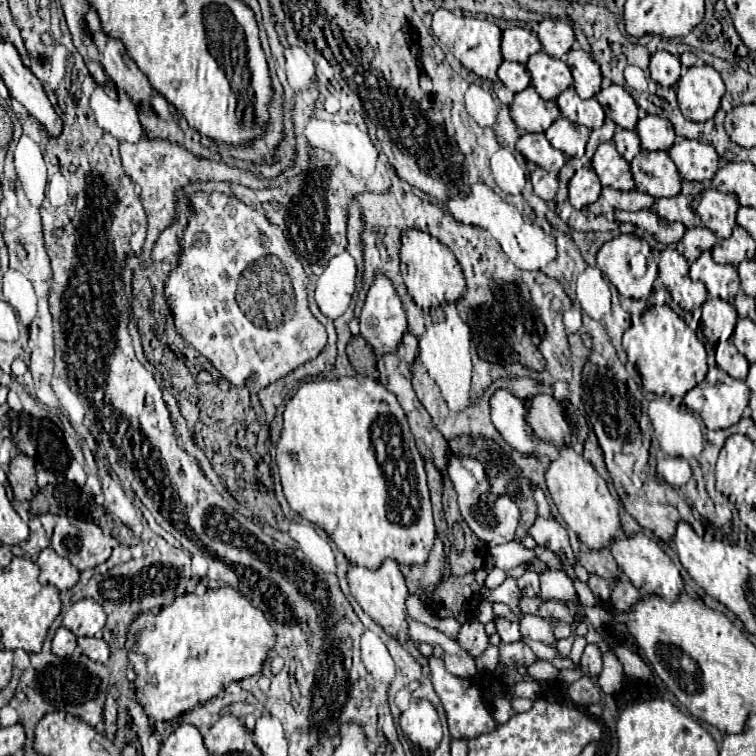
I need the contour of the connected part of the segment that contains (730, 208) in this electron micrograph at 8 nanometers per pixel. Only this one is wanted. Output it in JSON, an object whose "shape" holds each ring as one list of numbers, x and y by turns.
{"shape":[[706,189,692,201,692,207,706,229,710,229,718,239,726,239,736,225,736,211,740,205,734,195]]}

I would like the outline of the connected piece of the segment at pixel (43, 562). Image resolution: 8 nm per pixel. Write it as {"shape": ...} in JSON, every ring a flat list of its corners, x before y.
{"shape":[[50,547,44,549,38,555,36,565,40,567,40,583,42,585,54,585,58,591,72,589,78,581,78,571,68,563,68,559,56,555]]}

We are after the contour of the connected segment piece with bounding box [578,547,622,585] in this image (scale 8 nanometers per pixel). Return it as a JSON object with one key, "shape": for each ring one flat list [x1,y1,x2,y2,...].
{"shape":[[606,547,604,551,586,551,586,553,578,553,578,563,590,573,590,575,598,575,602,579,608,581,608,585,614,585,620,577,622,571,616,565,616,559,612,557,610,549]]}

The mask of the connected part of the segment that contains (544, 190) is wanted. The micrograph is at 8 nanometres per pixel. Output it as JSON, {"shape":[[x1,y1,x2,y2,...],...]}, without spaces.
{"shape":[[536,167,530,175,530,181,534,185,534,193,542,197,544,201,552,201,558,191,558,175,552,171,546,171,542,167]]}

